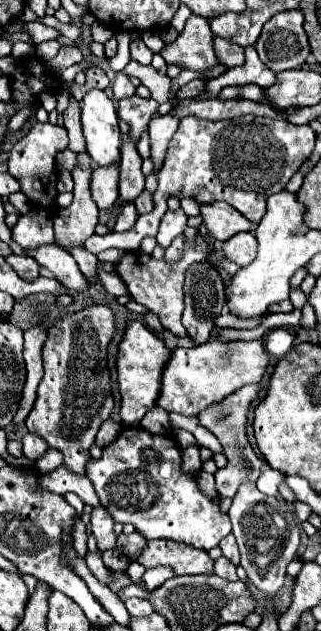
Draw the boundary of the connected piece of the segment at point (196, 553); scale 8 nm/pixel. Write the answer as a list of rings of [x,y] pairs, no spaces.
[[[147,540],[145,550],[137,558],[145,568],[169,566],[177,576],[183,574],[213,574],[213,558],[205,550],[175,544],[173,540]]]

